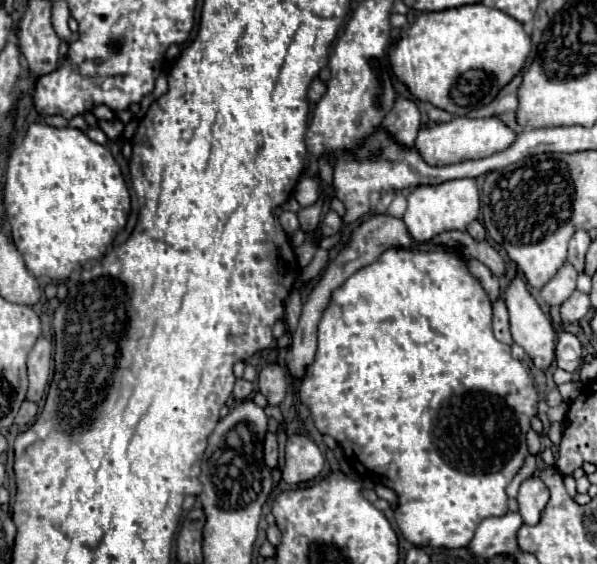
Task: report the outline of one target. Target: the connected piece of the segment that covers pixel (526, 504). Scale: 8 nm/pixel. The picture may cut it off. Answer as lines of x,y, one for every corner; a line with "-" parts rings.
531,476
523,480
517,494
517,502
519,502
519,514
523,516
523,522
527,526
533,526
541,520
545,504
549,502
549,490
541,482
541,478

